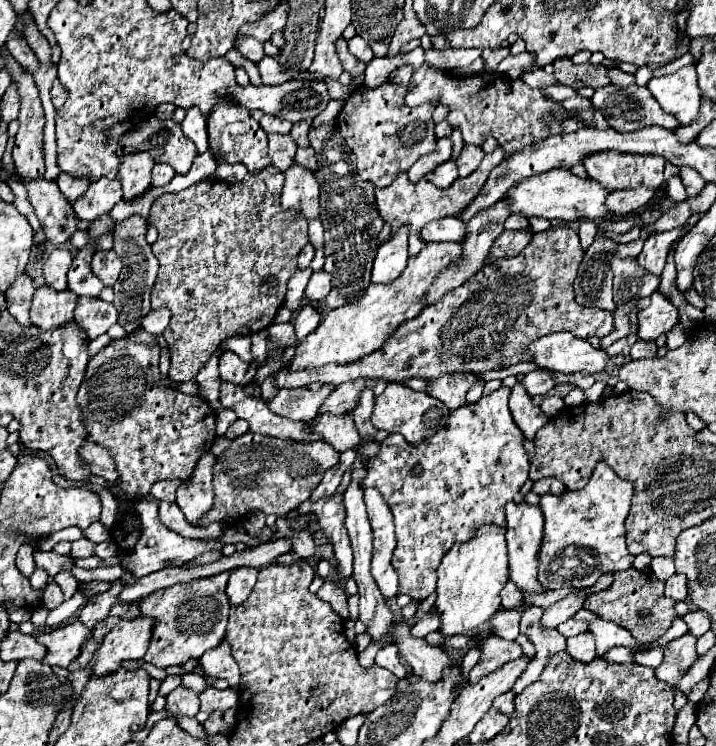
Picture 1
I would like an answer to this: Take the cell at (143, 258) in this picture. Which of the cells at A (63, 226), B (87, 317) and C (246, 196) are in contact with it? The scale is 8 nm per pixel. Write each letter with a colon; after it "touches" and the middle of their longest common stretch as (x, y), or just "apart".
A: apart
B: touches (116, 310)
C: touches (156, 275)

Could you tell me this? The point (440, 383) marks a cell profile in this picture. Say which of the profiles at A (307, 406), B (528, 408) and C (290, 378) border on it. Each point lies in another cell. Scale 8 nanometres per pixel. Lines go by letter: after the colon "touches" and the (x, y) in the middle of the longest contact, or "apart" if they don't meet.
A: apart
B: apart
C: touches (452, 371)

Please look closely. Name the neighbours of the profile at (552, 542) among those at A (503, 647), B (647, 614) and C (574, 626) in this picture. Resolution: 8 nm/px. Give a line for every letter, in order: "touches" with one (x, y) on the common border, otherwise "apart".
A: apart
B: touches (623, 570)
C: apart

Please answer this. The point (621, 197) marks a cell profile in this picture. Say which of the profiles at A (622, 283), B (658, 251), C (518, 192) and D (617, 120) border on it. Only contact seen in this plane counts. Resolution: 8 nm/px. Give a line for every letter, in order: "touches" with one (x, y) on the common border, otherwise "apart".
A: apart
B: apart
C: touches (607, 204)
D: apart

